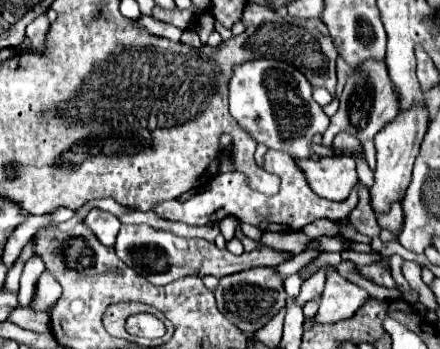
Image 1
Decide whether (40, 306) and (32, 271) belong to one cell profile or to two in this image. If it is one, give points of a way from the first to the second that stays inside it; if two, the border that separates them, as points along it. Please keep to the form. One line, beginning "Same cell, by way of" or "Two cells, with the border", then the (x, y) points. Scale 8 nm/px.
Two cells, with the border (36, 291), (36, 285), (38, 283), (39, 276), (41, 276), (41, 274), (46, 269)

